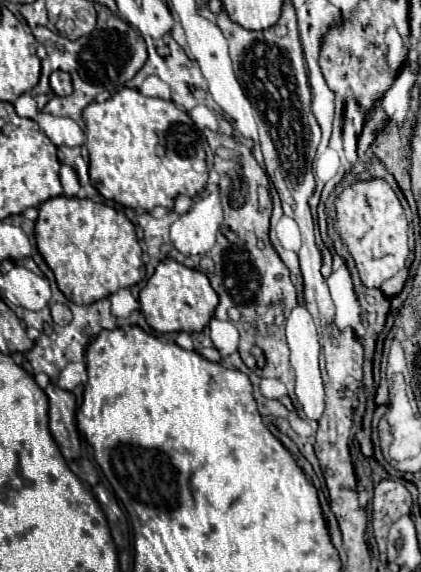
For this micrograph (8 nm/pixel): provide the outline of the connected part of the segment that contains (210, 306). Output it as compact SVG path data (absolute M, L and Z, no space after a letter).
M164 258L158 264L152 278L140 290L140 310L156 332L200 332L214 316L216 306L218 296L212 290L208 276L170 258Z

